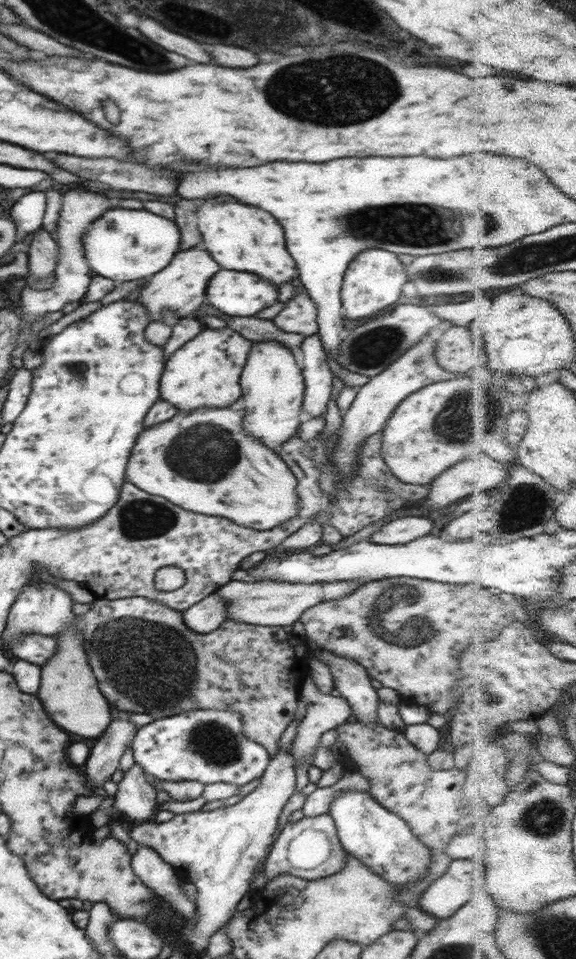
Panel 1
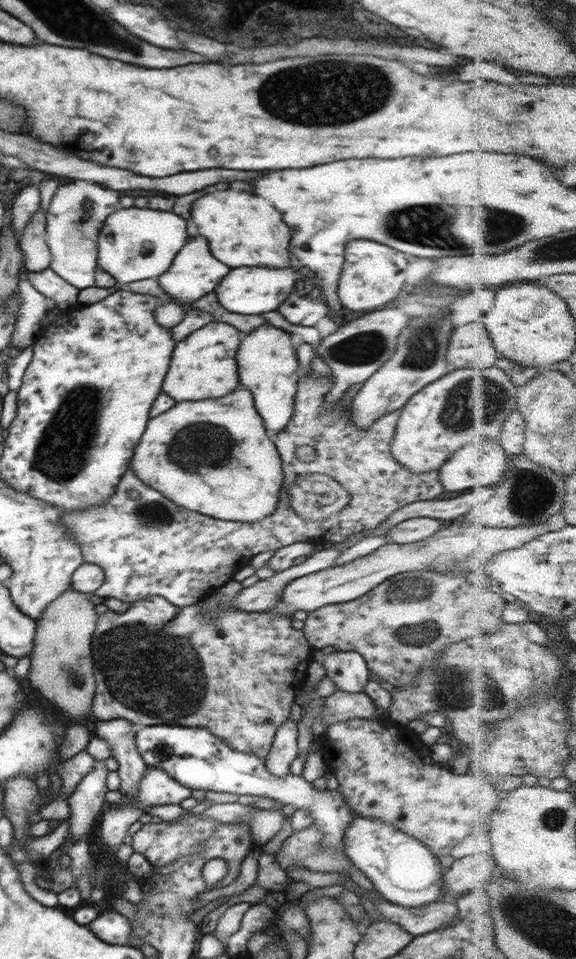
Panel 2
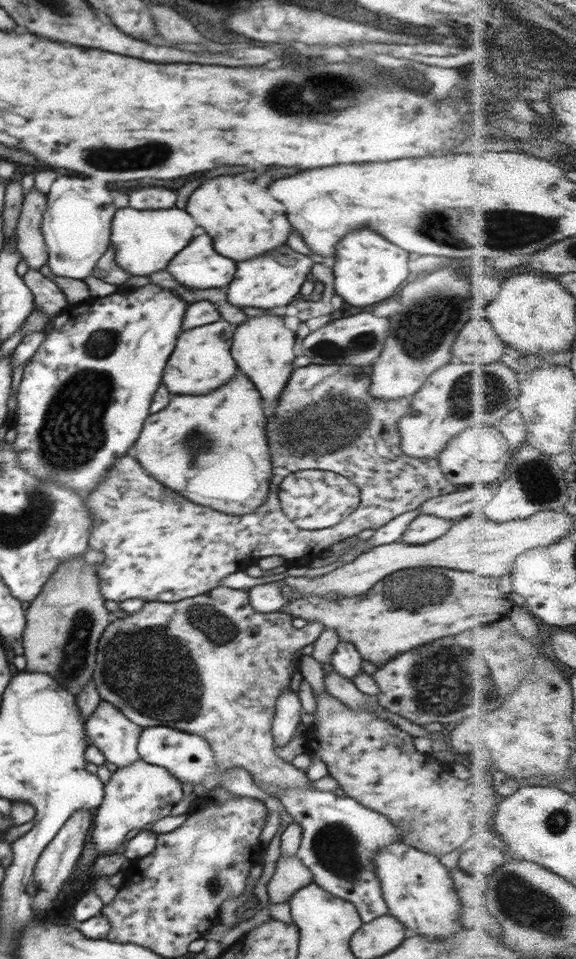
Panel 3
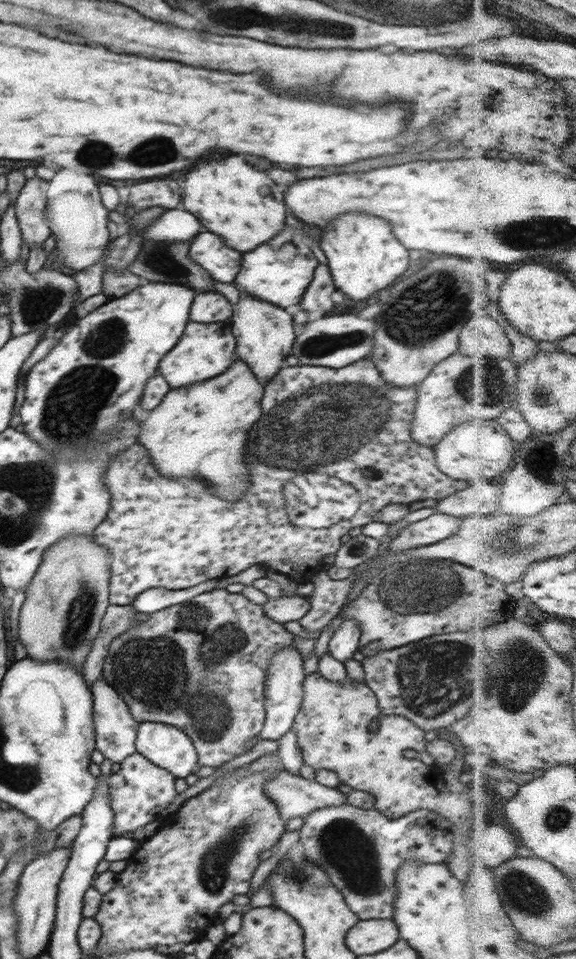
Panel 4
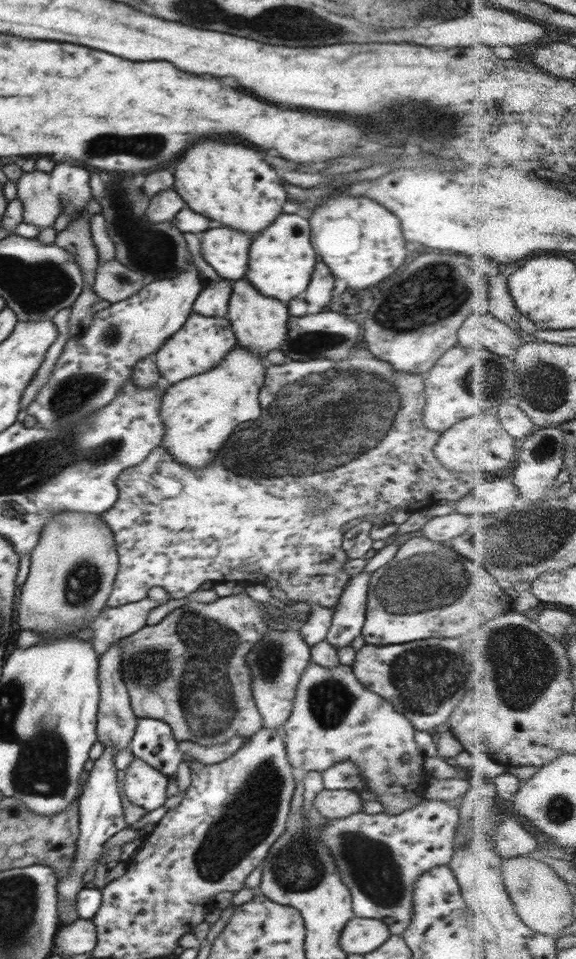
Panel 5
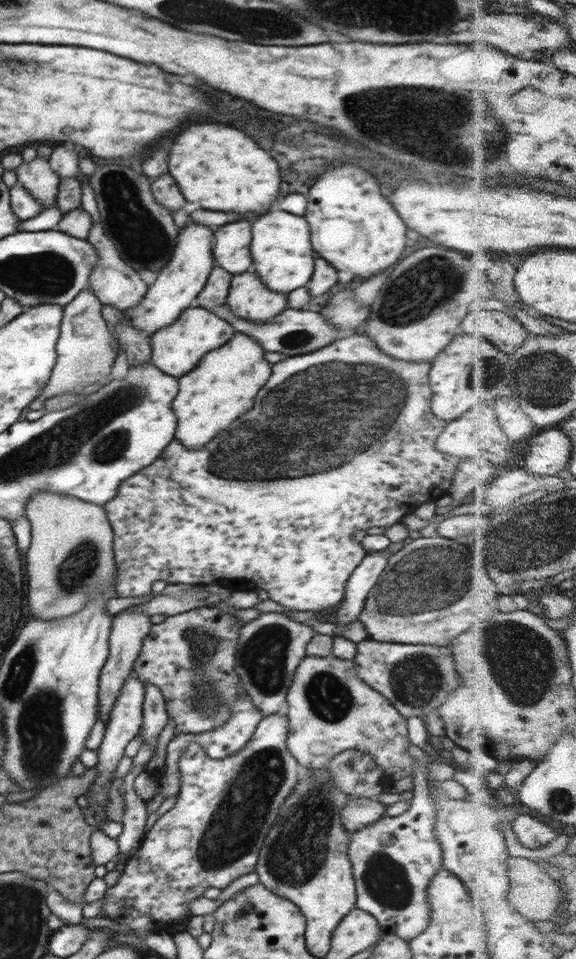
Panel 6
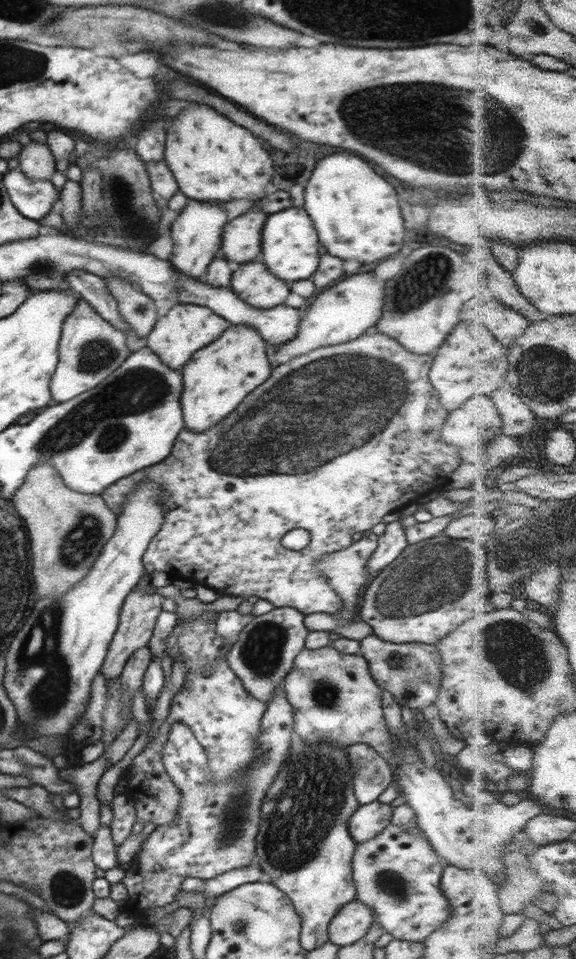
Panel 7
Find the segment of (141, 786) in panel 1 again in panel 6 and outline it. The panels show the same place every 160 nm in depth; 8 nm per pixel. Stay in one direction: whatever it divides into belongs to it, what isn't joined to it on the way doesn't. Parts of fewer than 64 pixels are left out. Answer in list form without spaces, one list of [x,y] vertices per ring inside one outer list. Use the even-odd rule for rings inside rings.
[[[132,607],[124,609],[112,617],[113,623],[109,638],[109,655],[99,676],[100,709],[98,709],[98,714],[100,714],[104,724],[106,724],[109,719],[110,711],[116,702],[123,682],[133,671],[133,666],[139,657],[144,637],[150,632],[153,625],[150,621],[150,615],[139,611],[138,609],[133,609]]]

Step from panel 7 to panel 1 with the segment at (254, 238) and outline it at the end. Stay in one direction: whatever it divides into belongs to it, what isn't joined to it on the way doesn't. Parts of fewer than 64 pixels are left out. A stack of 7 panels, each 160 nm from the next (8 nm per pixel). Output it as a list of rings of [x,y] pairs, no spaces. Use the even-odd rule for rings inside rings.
[[[201,245],[179,250],[166,268],[152,275],[140,292],[138,302],[148,310],[152,320],[161,320],[164,310],[172,310],[179,318],[190,317],[190,312],[198,310],[206,296],[208,280],[220,270],[220,266],[210,258],[206,250],[200,250]]]

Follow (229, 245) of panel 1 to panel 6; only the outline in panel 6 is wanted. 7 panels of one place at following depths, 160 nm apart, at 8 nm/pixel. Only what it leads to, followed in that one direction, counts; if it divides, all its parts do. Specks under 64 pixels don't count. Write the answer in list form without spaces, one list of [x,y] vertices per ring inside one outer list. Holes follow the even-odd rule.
[[[194,122],[184,128],[174,138],[168,170],[186,200],[198,202],[208,210],[244,214],[250,222],[268,210],[280,190],[276,160],[270,158],[266,150],[258,148],[248,134],[226,124]]]

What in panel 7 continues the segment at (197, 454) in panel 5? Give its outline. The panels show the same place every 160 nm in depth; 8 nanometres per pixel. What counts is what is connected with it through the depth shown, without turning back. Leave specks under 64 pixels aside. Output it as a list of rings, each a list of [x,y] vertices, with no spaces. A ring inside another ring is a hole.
[[[239,324],[225,331],[218,340],[194,353],[180,370],[184,381],[180,408],[186,429],[192,432],[204,432],[227,419],[273,370],[266,355],[267,343],[254,327]]]

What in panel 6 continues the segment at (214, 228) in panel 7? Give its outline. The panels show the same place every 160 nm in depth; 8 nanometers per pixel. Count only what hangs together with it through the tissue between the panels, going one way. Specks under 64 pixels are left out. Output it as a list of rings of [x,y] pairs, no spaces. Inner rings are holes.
[[[194,222],[186,224],[180,230],[168,265],[158,274],[156,282],[148,288],[144,299],[138,306],[122,312],[132,326],[143,330],[142,332],[151,337],[152,334],[160,332],[161,328],[172,324],[186,308],[194,306],[214,267],[213,234],[208,226]]]

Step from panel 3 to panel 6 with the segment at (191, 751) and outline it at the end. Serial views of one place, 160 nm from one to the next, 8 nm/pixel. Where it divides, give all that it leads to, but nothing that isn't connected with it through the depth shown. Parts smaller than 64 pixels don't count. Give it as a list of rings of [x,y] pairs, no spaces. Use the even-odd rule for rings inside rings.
[[[151,684],[145,685],[145,697],[143,700],[143,723],[138,736],[142,746],[152,746],[152,756],[157,749],[157,738],[168,722],[168,714],[162,691]]]

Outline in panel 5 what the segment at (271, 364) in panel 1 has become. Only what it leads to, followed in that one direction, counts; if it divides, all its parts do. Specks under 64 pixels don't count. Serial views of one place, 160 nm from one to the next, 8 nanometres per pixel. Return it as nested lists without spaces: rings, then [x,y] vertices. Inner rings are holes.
[[[236,280],[234,290],[229,300],[226,316],[232,324],[232,330],[237,339],[237,345],[248,348],[250,352],[264,356],[273,350],[280,349],[280,344],[288,336],[287,322],[290,318],[287,304],[262,296],[256,288],[252,288],[246,280]]]

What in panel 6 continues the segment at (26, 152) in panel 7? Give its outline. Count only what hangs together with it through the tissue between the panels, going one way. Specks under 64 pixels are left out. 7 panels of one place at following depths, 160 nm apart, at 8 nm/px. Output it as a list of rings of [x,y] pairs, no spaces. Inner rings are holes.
[[[49,159],[23,161],[14,171],[17,174],[17,182],[41,202],[43,210],[54,206],[59,193],[60,178],[57,172],[50,168]]]

